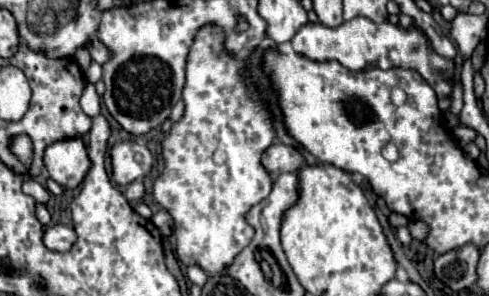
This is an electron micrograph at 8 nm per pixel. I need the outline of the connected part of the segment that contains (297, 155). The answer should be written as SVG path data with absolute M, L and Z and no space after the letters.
M270 145L264 155L262 155L262 165L266 167L266 171L274 177L274 175L282 175L282 173L296 173L306 165L304 155L290 145Z

